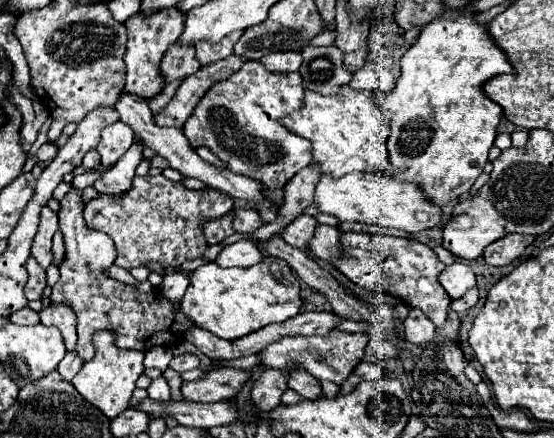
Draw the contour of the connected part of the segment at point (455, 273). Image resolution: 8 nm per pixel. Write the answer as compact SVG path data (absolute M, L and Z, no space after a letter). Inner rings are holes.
M456 261L456 263L448 265L448 267L444 267L444 271L440 273L440 285L450 295L450 299L458 299L470 287L476 285L476 277L474 277L472 269L466 263Z

